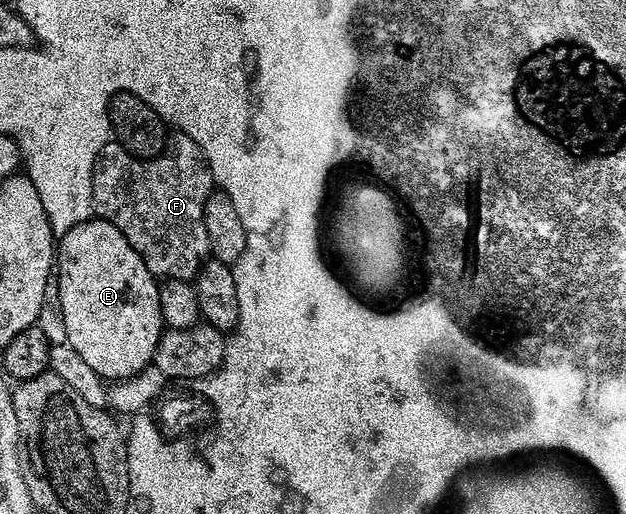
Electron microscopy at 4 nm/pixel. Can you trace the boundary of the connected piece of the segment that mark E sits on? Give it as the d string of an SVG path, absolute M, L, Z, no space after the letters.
M91 218L72 226L72 230L61 233L56 244L56 279L60 310L64 314L66 343L96 370L103 381L117 382L137 376L145 368L151 367L158 339L163 334L164 325L160 314L158 294L159 281L145 265L144 258L128 246L128 238L112 226L112 222L101 218Z

